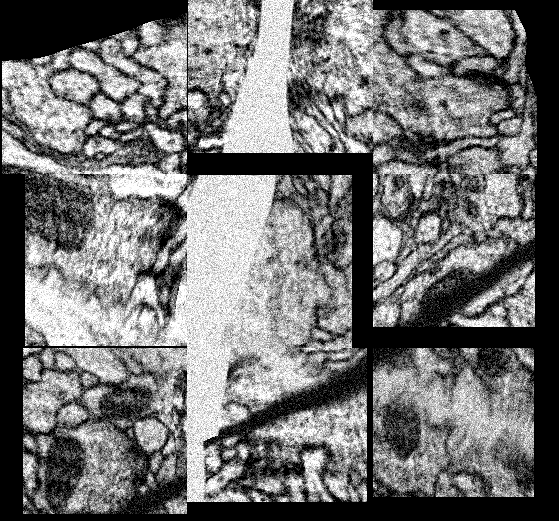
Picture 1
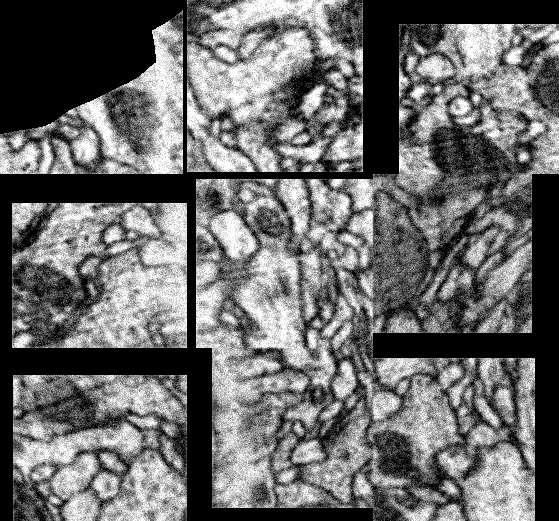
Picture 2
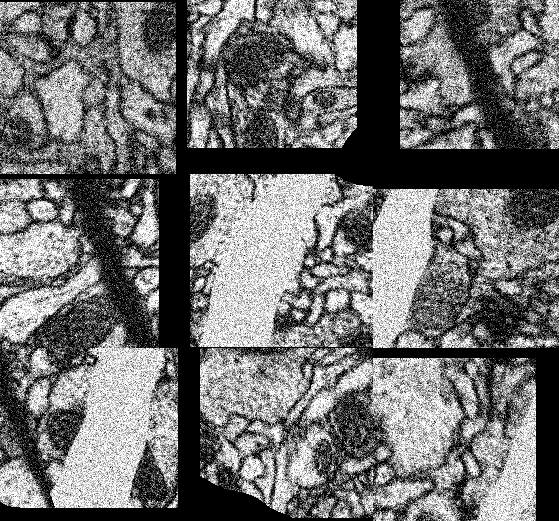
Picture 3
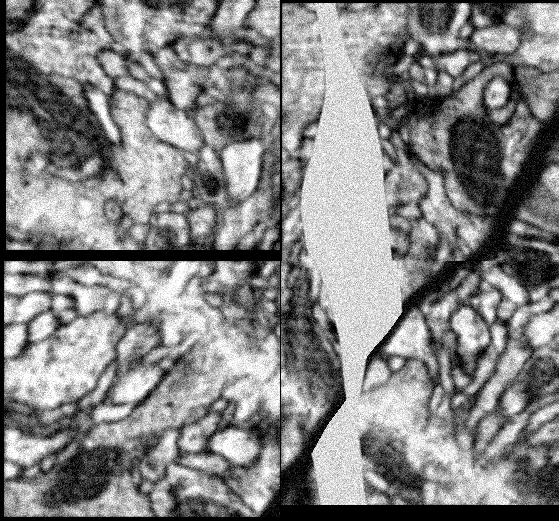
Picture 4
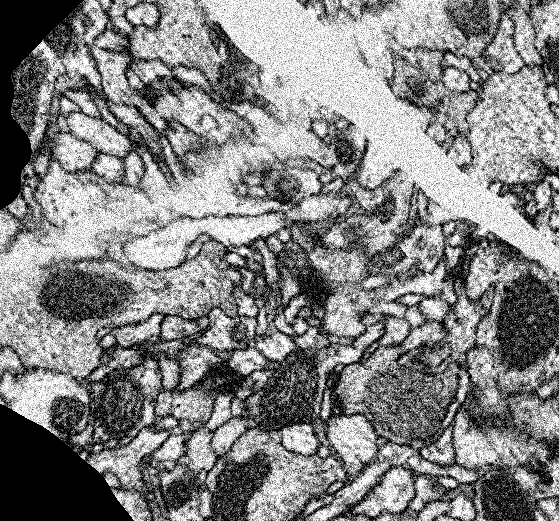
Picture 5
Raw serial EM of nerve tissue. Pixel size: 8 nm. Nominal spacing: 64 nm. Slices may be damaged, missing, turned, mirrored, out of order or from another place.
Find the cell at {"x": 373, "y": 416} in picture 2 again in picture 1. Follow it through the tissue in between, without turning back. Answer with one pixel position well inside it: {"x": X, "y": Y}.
{"x": 150, "y": 434}

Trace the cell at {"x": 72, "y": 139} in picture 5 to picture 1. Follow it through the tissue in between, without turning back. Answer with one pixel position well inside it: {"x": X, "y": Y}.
{"x": 74, "y": 86}

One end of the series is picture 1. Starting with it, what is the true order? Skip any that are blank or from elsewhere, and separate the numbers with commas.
1, 3, 5, 4, 2

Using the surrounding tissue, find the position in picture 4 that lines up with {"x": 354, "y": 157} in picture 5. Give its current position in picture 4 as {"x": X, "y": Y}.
{"x": 224, "y": 181}

